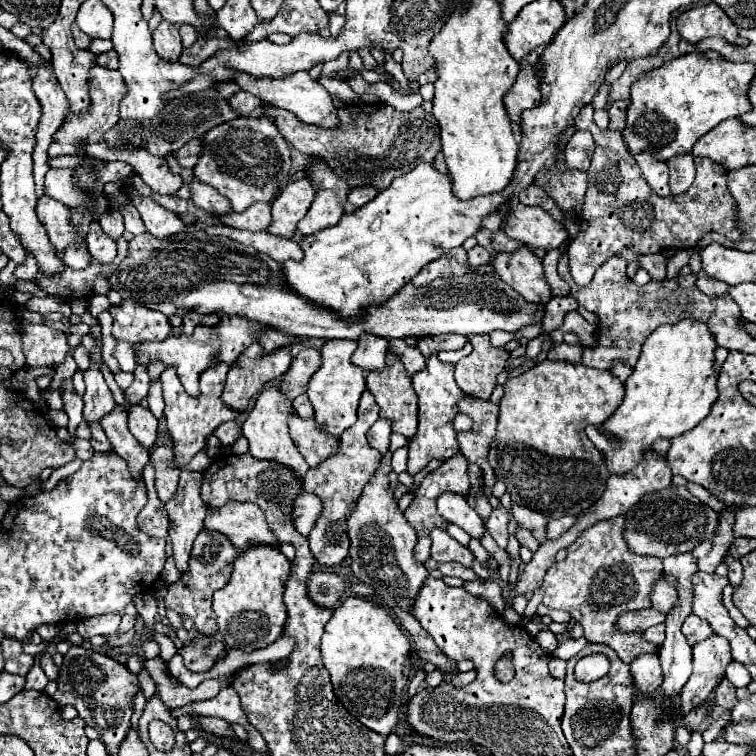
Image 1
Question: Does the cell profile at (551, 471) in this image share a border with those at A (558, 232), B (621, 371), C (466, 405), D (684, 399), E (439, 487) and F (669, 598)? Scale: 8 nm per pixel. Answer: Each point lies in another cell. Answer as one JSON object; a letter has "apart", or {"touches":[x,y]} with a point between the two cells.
{"A":"apart","B":{"touches":[615,376]},"C":{"touches":[492,443]},"D":{"touches":[601,427]},"E":"apart","F":"apart"}

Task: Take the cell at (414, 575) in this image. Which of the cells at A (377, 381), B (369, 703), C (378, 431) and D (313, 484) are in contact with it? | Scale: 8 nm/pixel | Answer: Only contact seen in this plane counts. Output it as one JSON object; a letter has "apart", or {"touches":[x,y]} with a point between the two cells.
{"A":{"touches":[401,434]},"B":{"touches":[384,605]},"C":{"touches":[389,443]},"D":{"touches":[356,503]}}

